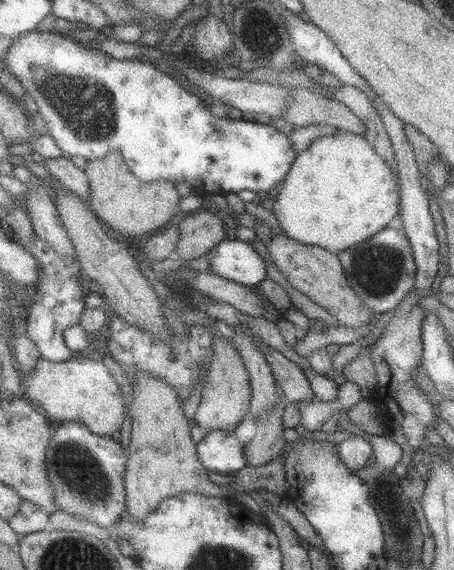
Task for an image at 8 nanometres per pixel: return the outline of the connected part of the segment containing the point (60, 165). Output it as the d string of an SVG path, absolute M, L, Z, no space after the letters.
M68 155L45 158L45 161L45 167L63 186L78 192L85 199L90 198L93 189L86 169L77 166L75 161Z

